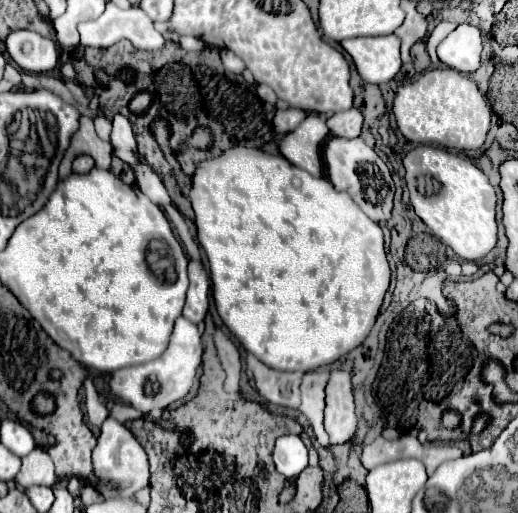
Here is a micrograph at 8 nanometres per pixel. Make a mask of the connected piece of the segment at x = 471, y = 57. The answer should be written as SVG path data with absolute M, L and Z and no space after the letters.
M460 24L438 44L438 58L448 68L458 72L476 72L480 66L482 38L480 30L472 24Z

